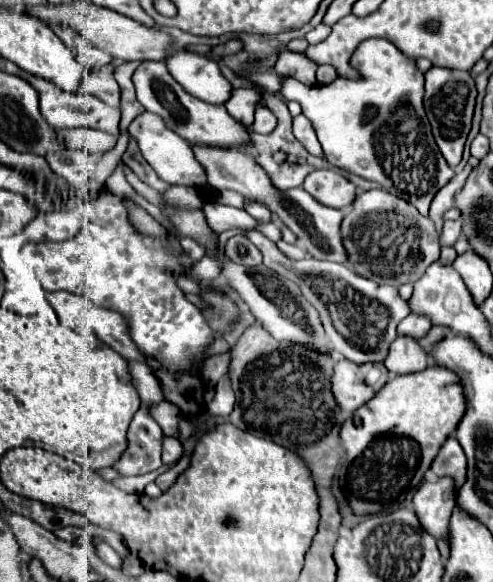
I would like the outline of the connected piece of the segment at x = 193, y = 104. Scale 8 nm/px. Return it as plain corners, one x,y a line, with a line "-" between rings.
141,62
133,74
133,82
137,88
137,100
145,106
145,110
159,114
165,124
175,130
189,144
207,144
207,146
239,146
247,144
247,128
237,124
225,110
225,106
207,104
181,88
181,84
167,72
165,62

